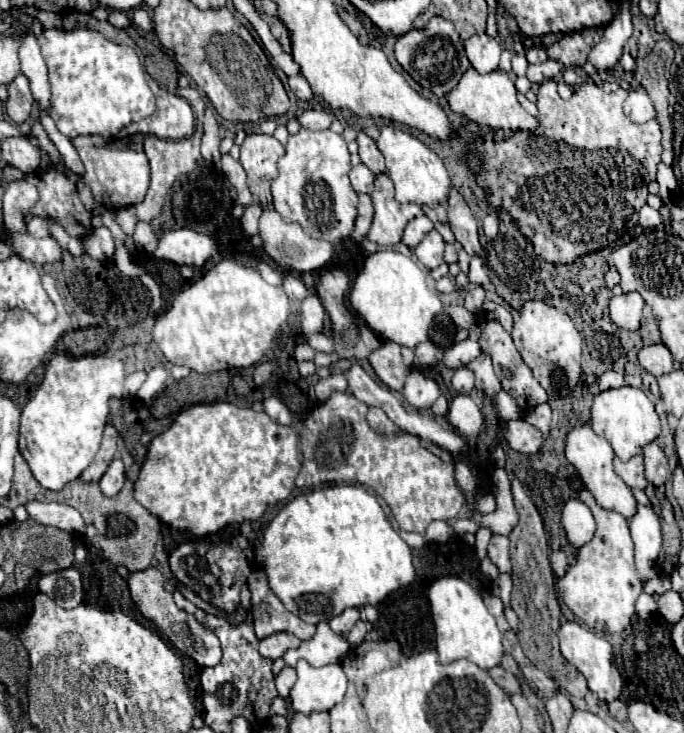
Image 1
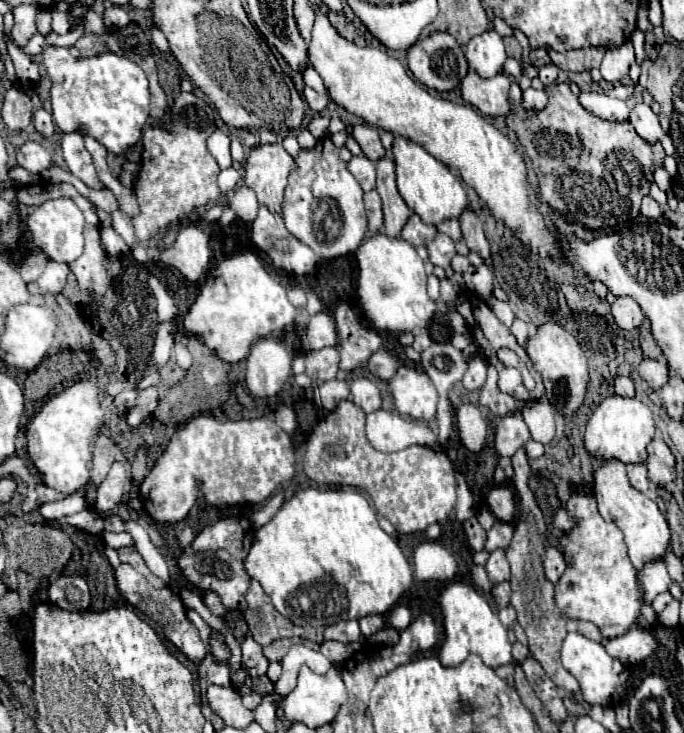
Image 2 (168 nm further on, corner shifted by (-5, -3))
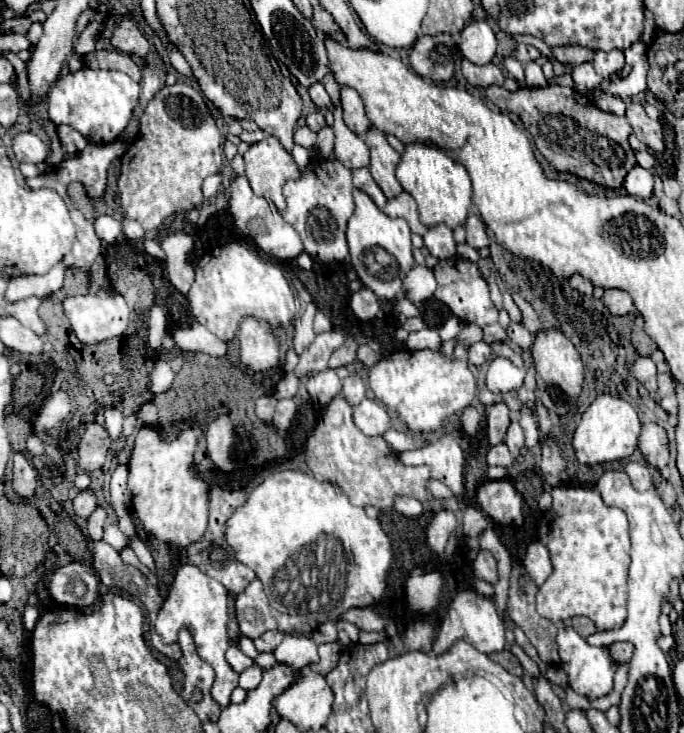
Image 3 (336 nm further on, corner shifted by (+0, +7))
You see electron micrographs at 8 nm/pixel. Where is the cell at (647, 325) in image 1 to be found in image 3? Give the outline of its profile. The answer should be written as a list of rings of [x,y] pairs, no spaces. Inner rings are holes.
[[[639,314],[635,318],[635,326],[633,326],[633,332],[631,332],[631,344],[635,346],[635,350],[641,356],[651,356],[657,350],[657,344],[645,334],[645,330],[643,330],[643,316],[639,316]]]

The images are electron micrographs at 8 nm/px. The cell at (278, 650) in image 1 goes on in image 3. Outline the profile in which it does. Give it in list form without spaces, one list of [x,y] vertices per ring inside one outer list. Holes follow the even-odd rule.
[[[265,632],[263,636],[259,636],[253,642],[255,642],[259,652],[273,652],[279,646],[279,642],[283,640],[283,636],[285,636],[283,632]]]

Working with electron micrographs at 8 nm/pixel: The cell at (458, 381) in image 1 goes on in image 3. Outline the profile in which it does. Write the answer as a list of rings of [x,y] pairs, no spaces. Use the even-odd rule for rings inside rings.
[[[477,342],[477,344],[469,346],[469,352],[467,352],[467,356],[469,356],[469,364],[471,364],[471,366],[481,366],[483,362],[489,360],[489,354],[491,354],[489,344],[485,344],[485,342]]]

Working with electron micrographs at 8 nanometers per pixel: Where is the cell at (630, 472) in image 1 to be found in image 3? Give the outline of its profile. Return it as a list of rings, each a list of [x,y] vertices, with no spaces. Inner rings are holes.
[[[627,462],[625,472],[627,472],[627,476],[631,478],[631,482],[633,482],[633,486],[637,490],[649,490],[653,486],[651,472],[649,472],[649,468],[645,464],[641,464],[641,462]]]

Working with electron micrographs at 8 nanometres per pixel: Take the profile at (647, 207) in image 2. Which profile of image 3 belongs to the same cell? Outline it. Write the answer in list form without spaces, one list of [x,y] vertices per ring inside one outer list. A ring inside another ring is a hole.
[[[639,164],[625,176],[623,182],[625,190],[641,200],[649,200],[653,196],[653,174],[645,168],[641,168]]]

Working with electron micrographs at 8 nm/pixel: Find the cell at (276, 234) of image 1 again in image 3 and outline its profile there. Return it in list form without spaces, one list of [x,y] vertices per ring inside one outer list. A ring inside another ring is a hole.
[[[245,176],[233,178],[227,192],[229,192],[229,212],[235,220],[235,226],[239,228],[239,232],[243,236],[253,238],[261,250],[265,250],[269,256],[279,258],[279,260],[293,260],[303,252],[303,244],[301,244],[299,234],[295,232],[295,228],[289,226],[281,218],[281,214],[273,214],[269,202],[265,198],[259,198],[259,196],[253,194],[253,190],[251,190],[249,182],[245,180]]]

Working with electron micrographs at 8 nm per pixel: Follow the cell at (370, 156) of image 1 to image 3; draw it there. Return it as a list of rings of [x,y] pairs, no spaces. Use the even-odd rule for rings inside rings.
[[[343,86],[341,88],[341,104],[343,104],[343,120],[345,120],[347,128],[351,128],[359,136],[367,134],[367,130],[371,128],[371,122],[365,114],[359,94],[355,90]]]

